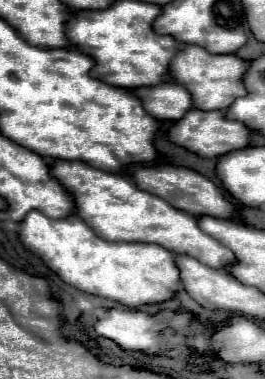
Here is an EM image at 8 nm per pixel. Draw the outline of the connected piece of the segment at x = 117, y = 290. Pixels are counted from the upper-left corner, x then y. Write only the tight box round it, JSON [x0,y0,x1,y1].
[19,211,181,307]

